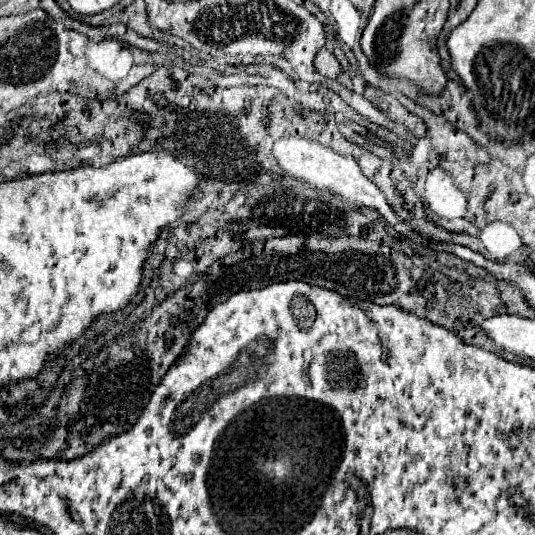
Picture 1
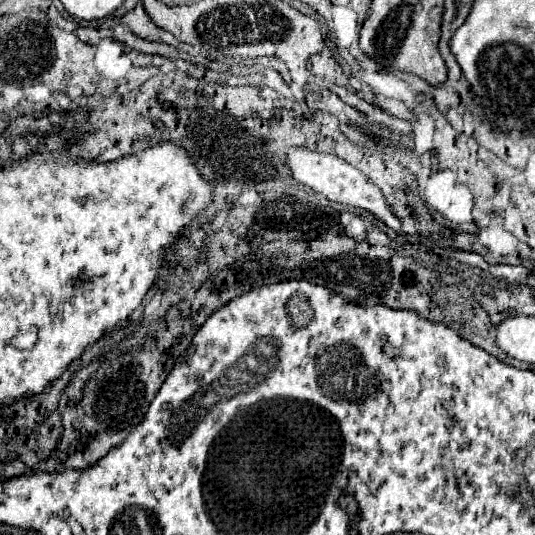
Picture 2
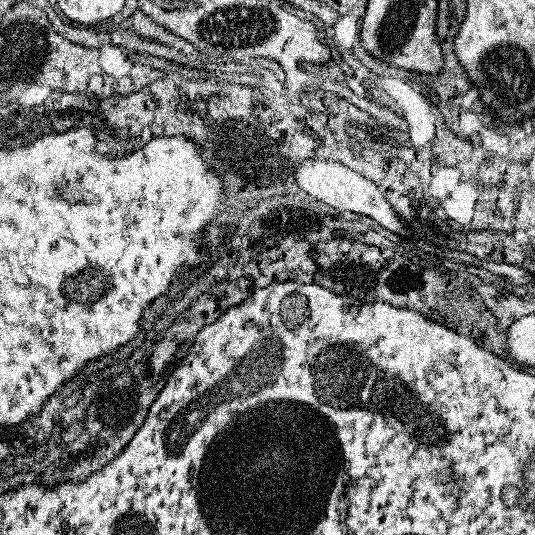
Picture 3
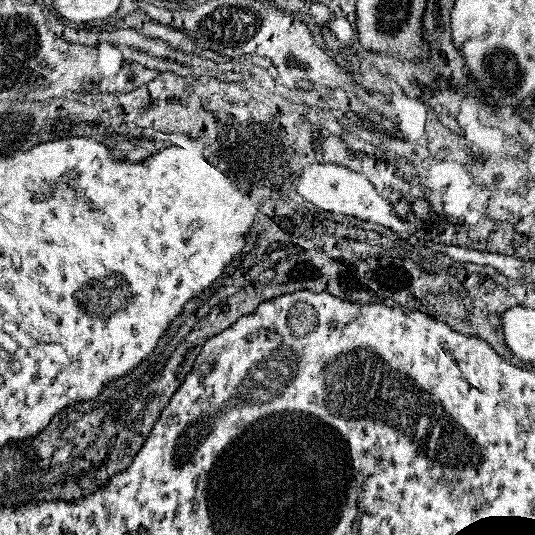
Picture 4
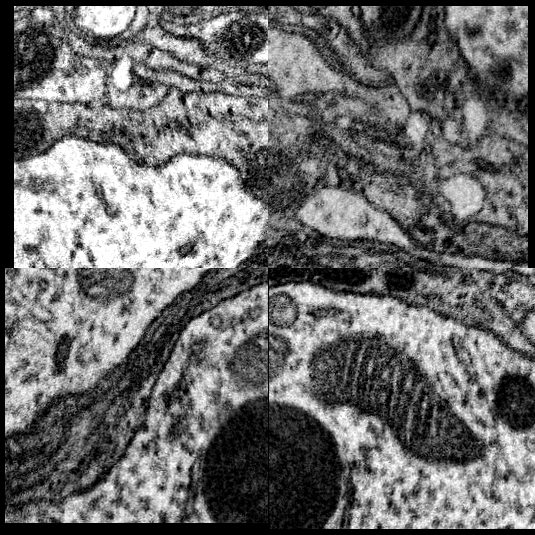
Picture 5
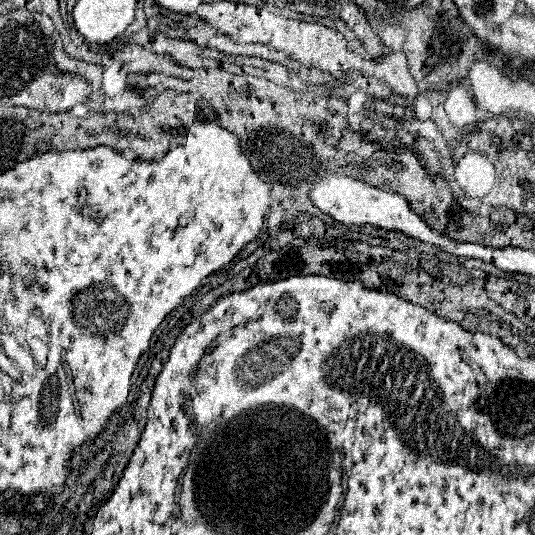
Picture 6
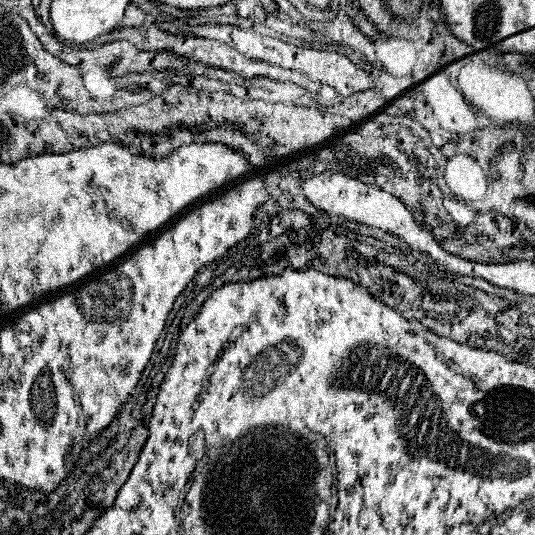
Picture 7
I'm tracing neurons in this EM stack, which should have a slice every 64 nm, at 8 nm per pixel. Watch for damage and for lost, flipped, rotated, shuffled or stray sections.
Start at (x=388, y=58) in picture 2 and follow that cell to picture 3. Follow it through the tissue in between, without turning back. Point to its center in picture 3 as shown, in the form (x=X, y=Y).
(x=400, y=30)

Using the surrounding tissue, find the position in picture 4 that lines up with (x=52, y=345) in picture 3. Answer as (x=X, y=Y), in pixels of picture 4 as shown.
(x=68, y=351)

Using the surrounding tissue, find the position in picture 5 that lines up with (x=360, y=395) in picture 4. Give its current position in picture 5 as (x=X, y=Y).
(x=348, y=383)

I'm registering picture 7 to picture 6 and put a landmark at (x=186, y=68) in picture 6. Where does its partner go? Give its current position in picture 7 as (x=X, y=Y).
(x=190, y=61)

